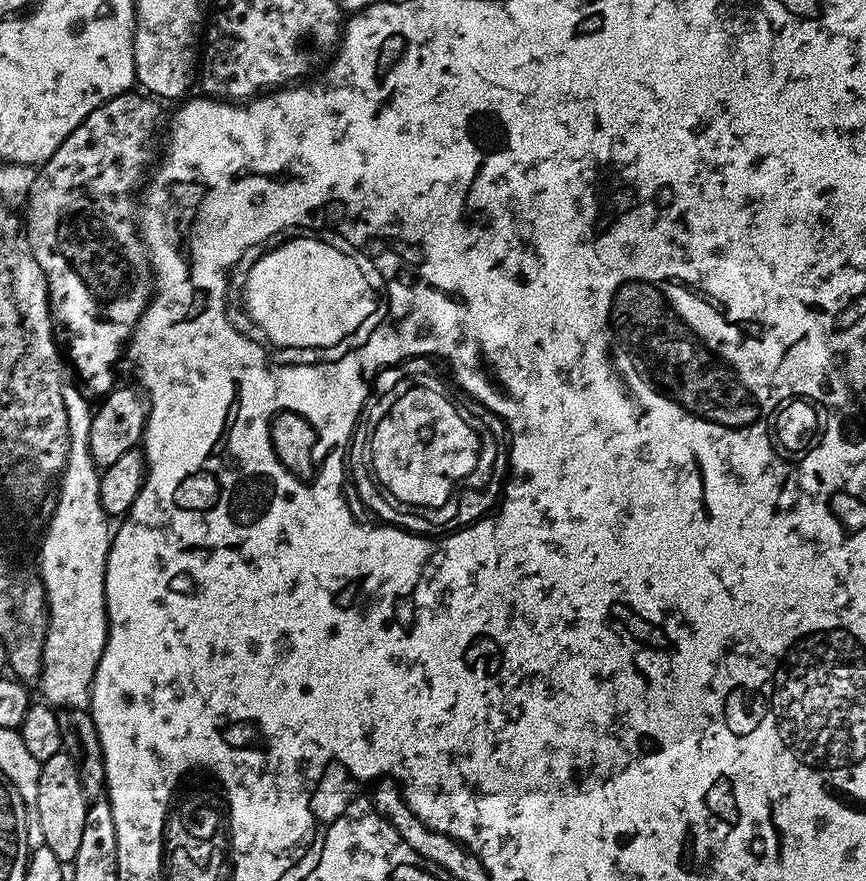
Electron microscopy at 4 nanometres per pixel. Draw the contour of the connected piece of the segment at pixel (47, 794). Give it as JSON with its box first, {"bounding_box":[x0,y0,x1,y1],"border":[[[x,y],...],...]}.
{"bounding_box":[36,750,89,859],"border":[[[62,750],[54,754],[54,758],[46,758],[42,761],[38,774],[38,802],[36,803],[38,823],[42,825],[44,846],[49,847],[57,858],[70,856],[73,859],[78,854],[89,803],[82,790],[80,770],[78,766],[74,766],[74,758],[70,758],[68,752]]]}

